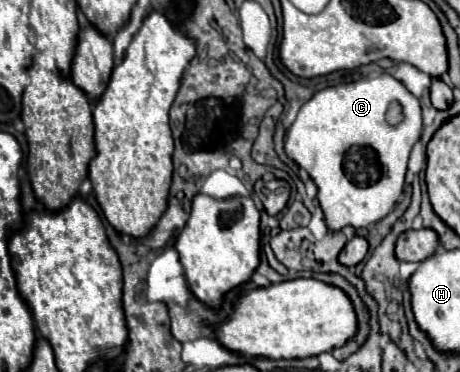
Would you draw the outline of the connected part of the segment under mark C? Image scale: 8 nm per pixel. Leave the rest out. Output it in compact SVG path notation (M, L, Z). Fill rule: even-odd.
M383 73L375 79L361 79L355 83L343 83L317 91L299 109L297 119L285 137L285 153L301 169L305 169L313 183L317 185L317 201L325 215L327 229L343 231L349 225L355 231L361 231L367 229L371 223L381 221L393 211L399 195L403 193L409 153L413 145L419 141L419 137L421 137L421 105L417 97L413 97L401 81ZM391 103L399 103L403 111L403 121L395 127L391 127L391 123L387 121L387 111Z

